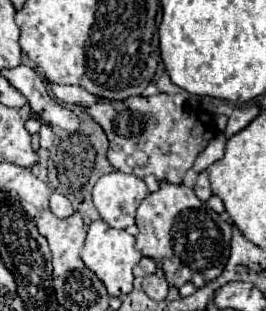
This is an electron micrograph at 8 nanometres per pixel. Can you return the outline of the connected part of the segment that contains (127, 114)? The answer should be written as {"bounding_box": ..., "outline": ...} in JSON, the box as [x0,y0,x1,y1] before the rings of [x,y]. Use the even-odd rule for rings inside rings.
{"bounding_box":[88,94,216,192],"outline":[[[156,94],[150,98],[134,96],[122,102],[100,100],[88,108],[88,114],[104,128],[110,140],[110,164],[120,172],[142,178],[148,186],[148,192],[156,192],[162,180],[182,184],[186,170],[192,168],[196,156],[216,134],[216,122],[210,114],[190,108],[190,116],[182,118],[172,96],[168,94]]]}

